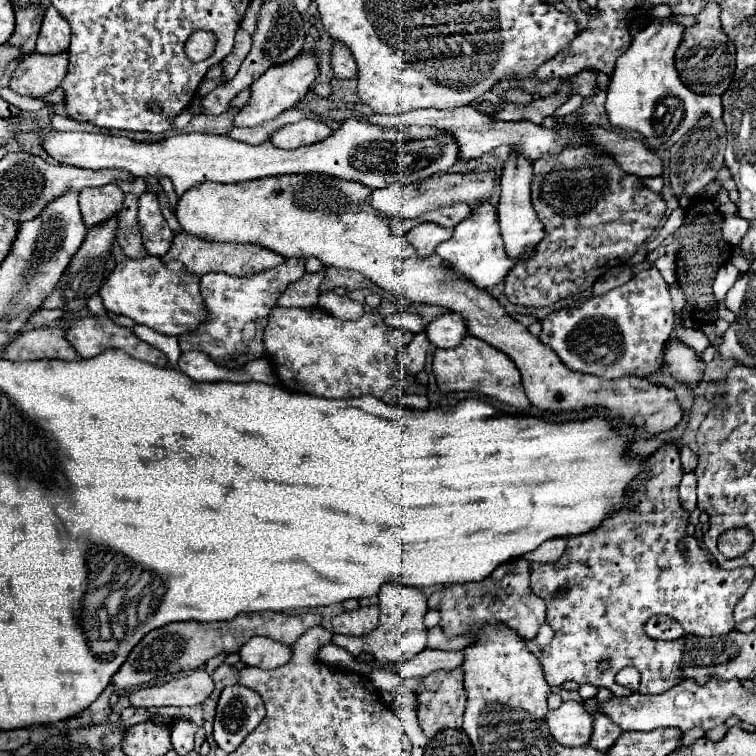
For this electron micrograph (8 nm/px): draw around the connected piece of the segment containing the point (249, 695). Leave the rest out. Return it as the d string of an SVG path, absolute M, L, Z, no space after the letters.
M242 684L226 686L220 694L214 720L214 740L224 752L234 752L262 722L266 710L262 698Z

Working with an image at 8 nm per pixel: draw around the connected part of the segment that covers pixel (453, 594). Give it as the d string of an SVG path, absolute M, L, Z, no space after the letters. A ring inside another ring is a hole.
M510 560L500 564L488 578L480 582L468 584L450 584L442 586L430 594L428 606L440 610L442 620L440 626L448 636L462 636L468 632L476 632L484 624L504 622L514 628L522 638L536 638L540 626L544 624L546 604L532 592L528 592L528 562L526 560Z

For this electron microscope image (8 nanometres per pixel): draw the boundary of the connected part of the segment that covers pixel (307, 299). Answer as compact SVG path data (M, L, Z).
M326 272L306 274L302 280L288 284L288 288L280 294L278 304L286 308L314 308L318 304L318 286L322 284Z

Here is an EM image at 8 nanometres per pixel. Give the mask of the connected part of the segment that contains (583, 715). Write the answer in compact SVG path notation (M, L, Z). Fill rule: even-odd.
M564 702L558 710L550 710L546 724L564 746L584 746L592 734L592 718L580 702Z

